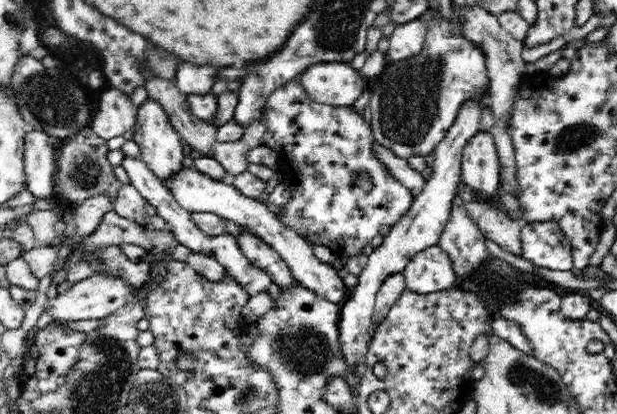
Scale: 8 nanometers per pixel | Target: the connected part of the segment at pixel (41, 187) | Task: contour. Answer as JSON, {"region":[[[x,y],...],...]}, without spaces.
{"region":[[[28,128],[24,141],[27,185],[36,199],[56,195],[56,148],[47,144],[47,137],[42,131]]]}

